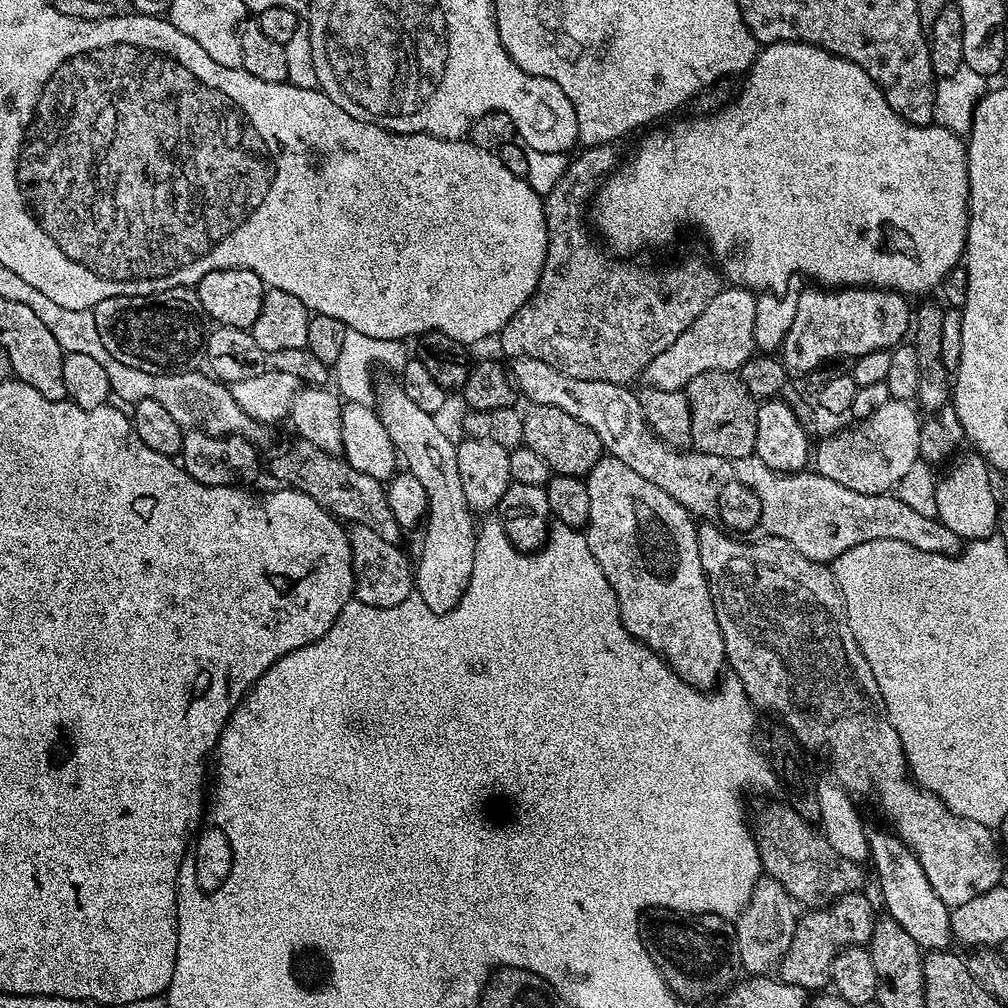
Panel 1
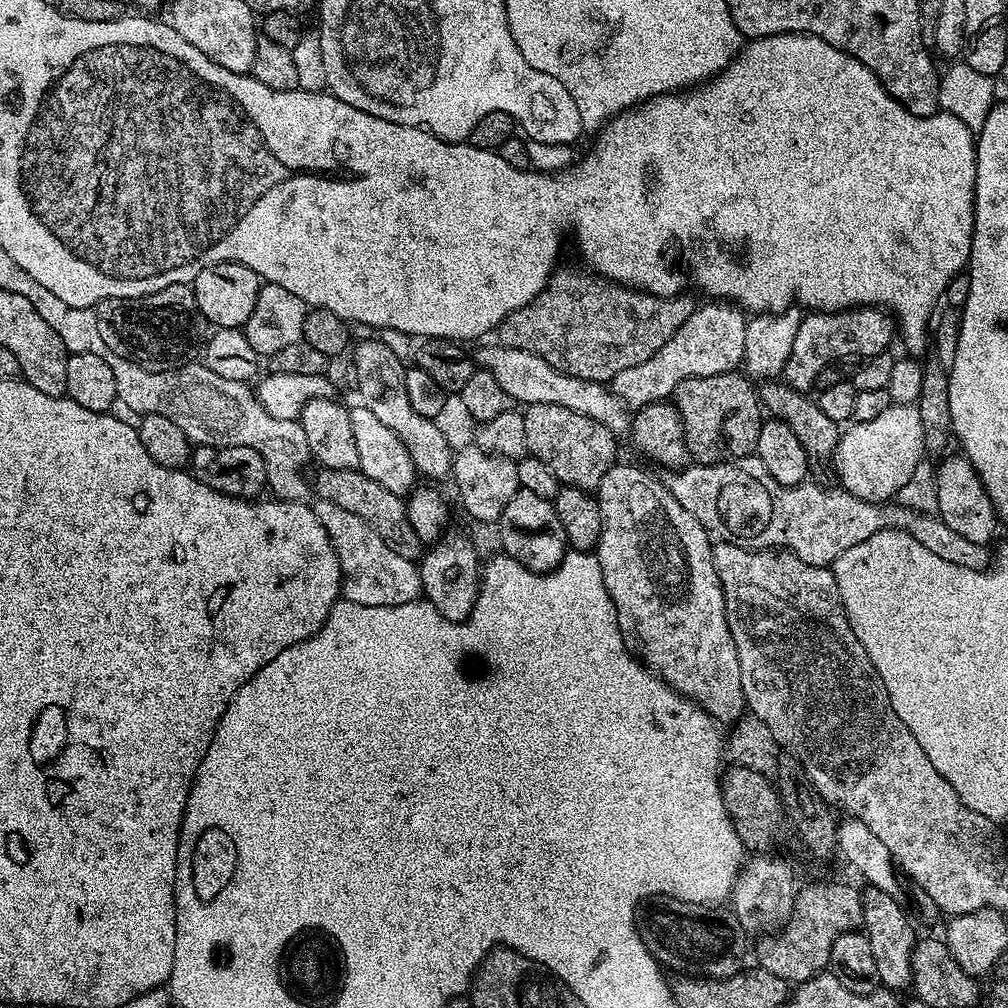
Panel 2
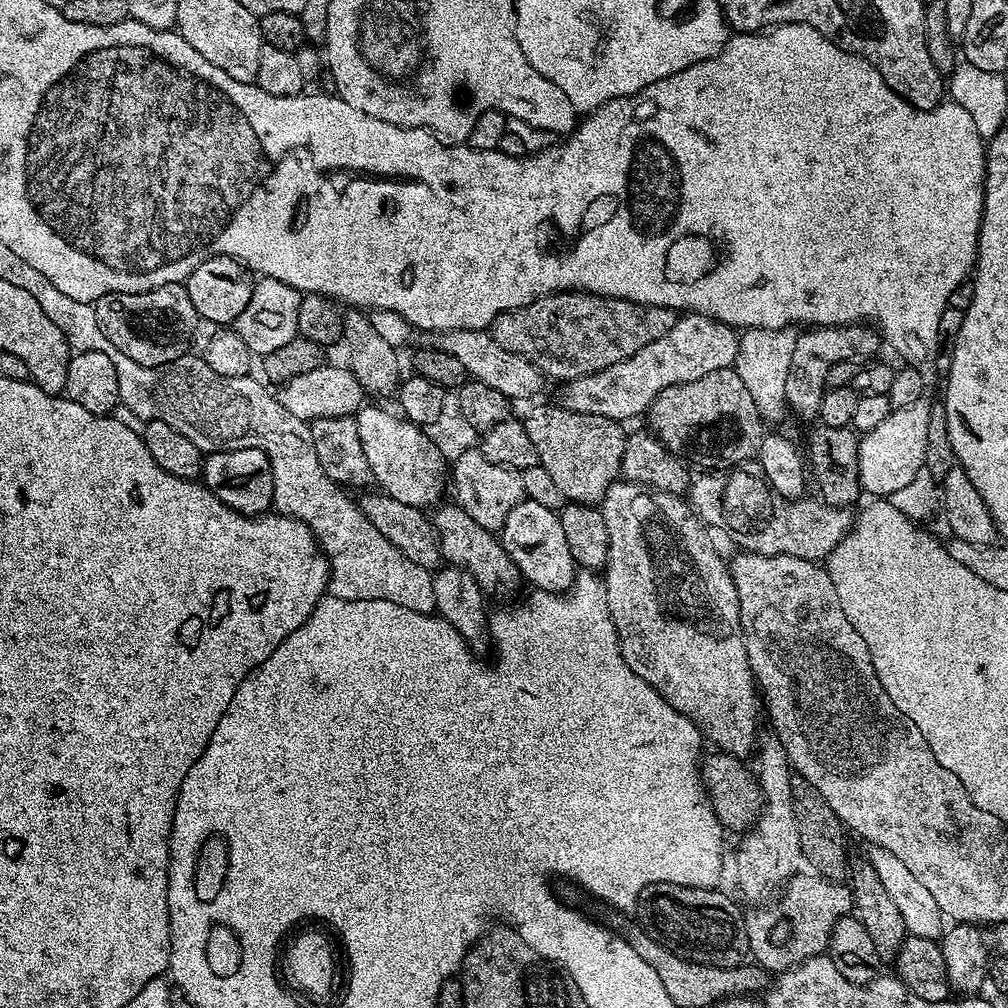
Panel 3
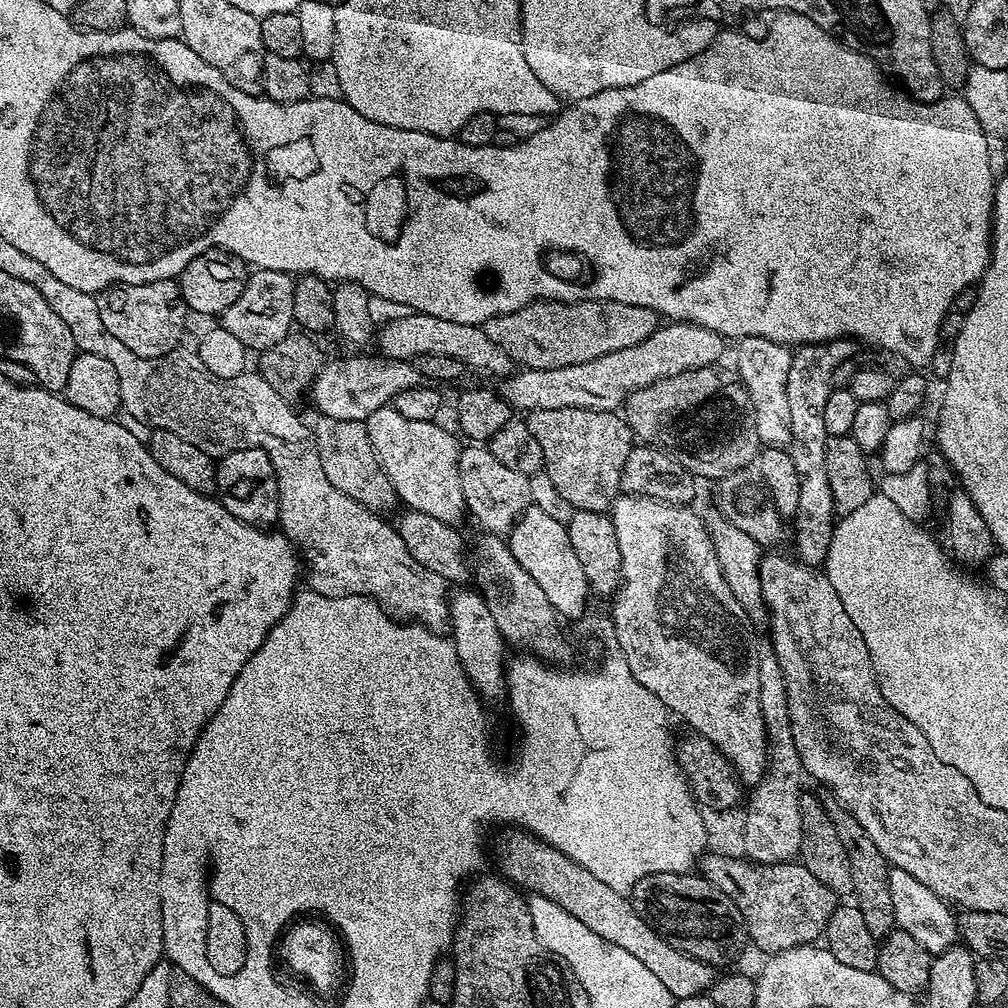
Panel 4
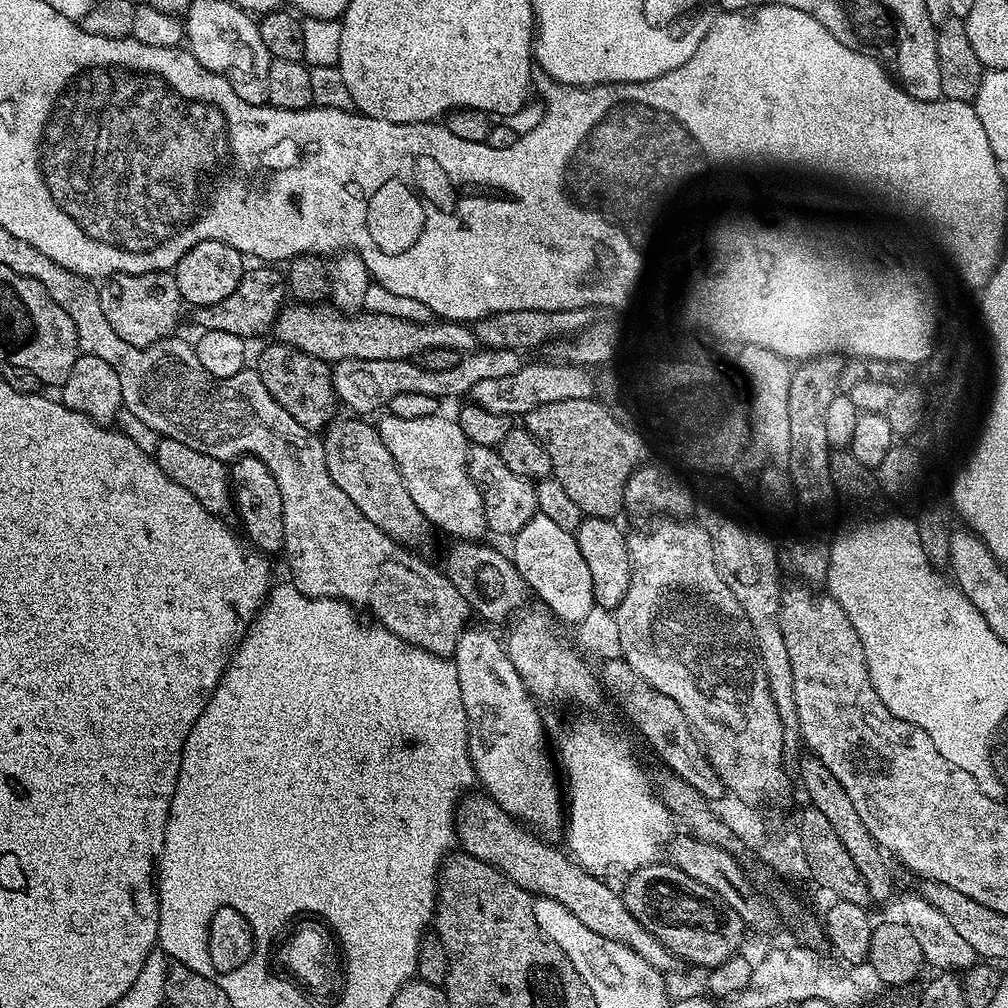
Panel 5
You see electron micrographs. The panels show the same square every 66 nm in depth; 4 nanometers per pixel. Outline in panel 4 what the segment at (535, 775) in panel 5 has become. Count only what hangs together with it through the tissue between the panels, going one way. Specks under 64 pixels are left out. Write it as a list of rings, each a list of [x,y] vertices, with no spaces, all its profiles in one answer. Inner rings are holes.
[[[470,586],[453,587],[448,598],[448,624],[452,628],[450,639],[472,687],[483,699],[501,697],[507,687],[506,659],[504,660],[506,641],[498,630],[494,614],[490,614],[490,606],[486,606],[483,595]]]

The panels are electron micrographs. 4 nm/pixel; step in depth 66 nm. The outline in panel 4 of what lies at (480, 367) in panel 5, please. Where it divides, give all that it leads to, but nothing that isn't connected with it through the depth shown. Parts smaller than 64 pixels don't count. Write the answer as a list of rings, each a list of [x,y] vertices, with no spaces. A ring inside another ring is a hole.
[[[350,356],[348,358],[338,358],[327,361],[315,379],[312,381],[310,397],[318,408],[318,414],[336,420],[367,421],[370,414],[375,410],[387,407],[391,400],[403,390],[417,388],[423,383],[423,377],[418,374],[415,363],[406,360],[389,360],[387,358],[375,358],[372,360],[364,356]]]

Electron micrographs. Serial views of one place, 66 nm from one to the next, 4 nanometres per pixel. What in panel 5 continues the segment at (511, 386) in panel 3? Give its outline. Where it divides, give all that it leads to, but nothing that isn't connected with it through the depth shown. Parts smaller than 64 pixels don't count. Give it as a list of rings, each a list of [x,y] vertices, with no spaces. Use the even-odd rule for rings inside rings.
[[[289,303],[281,308],[270,329],[279,343],[289,344],[319,360],[337,362],[344,359],[406,359],[418,358],[426,350],[450,350],[457,354],[477,350],[475,331],[467,323],[437,319],[419,324],[386,314],[340,312],[327,303]]]

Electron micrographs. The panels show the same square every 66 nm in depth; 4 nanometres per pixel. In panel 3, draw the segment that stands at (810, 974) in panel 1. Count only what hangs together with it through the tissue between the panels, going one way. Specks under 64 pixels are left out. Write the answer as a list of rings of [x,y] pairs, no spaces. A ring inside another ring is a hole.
[[[797,874],[784,885],[775,901],[776,908],[767,909],[769,921],[764,916],[747,917],[748,951],[751,959],[770,974],[779,974],[795,964],[827,953],[834,926],[853,911],[851,887],[827,880],[819,874],[807,875]],[[771,923],[776,924],[776,932],[768,932],[772,928]]]

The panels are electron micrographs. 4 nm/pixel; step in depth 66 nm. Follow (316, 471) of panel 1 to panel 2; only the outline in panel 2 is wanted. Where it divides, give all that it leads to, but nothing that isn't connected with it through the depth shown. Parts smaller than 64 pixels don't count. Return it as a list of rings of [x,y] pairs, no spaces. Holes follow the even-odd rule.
[[[321,467],[318,472],[314,492],[317,492],[315,495],[319,499],[334,502],[342,506],[342,510],[350,510],[350,514],[358,514],[358,518],[362,518],[362,522],[366,522],[366,526],[370,526],[370,530],[374,530],[374,534],[378,534],[378,538],[382,538],[382,542],[386,542],[394,554],[402,554],[402,558],[413,562],[423,557],[426,546],[410,524],[405,497],[386,490],[386,486],[374,482],[374,478],[366,478],[366,474],[356,468]]]

